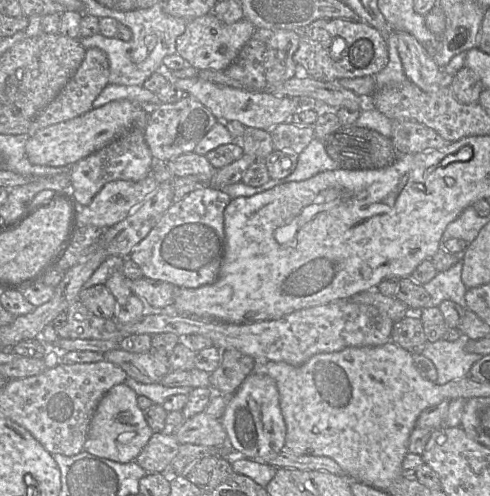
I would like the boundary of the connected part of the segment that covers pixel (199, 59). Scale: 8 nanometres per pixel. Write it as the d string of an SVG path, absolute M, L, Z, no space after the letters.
M212 12L188 21L184 33L176 39L176 52L189 66L198 71L208 69L224 71L236 59L255 30L255 26L246 18L233 24L225 24Z

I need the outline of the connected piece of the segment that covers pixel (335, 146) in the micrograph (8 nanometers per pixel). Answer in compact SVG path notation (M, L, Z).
M354 124L341 126L321 141L338 167L348 170L385 168L400 156L390 137Z

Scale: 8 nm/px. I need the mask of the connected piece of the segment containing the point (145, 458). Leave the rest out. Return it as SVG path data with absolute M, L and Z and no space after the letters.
M172 432L154 433L135 461L147 473L167 473L179 446Z

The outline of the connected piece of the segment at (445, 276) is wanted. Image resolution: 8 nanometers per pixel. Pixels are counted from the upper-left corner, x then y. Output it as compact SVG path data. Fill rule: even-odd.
M464 251L456 253L457 263L446 271L438 271L436 276L423 287L430 295L429 307L438 307L444 300L451 300L466 308L465 293L467 287L462 281Z

